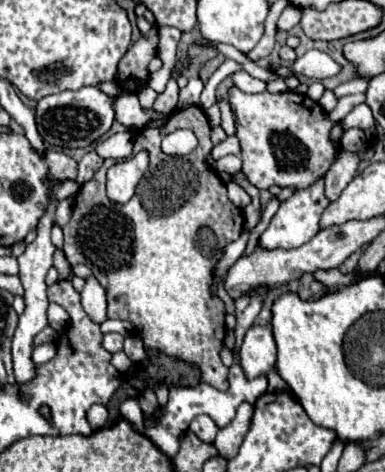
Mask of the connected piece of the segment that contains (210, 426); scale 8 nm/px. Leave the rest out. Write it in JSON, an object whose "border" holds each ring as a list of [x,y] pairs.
{"border":[[[196,416],[190,422],[190,430],[202,440],[202,442],[214,442],[216,434],[218,434],[218,426],[212,422],[210,416]]]}

